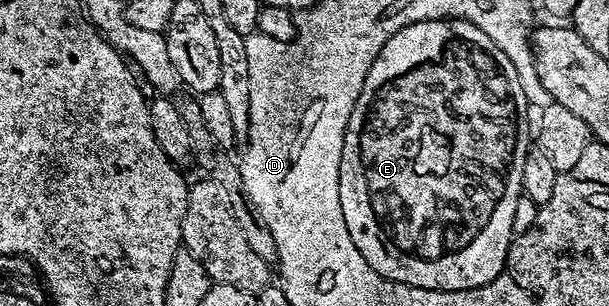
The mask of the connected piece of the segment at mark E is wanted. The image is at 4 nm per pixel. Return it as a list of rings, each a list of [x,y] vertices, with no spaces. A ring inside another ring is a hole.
[[[437,18],[408,24],[386,41],[352,108],[352,116],[346,125],[338,173],[340,208],[344,212],[344,224],[348,224],[348,236],[352,236],[352,244],[360,248],[360,256],[368,260],[377,274],[393,282],[429,290],[480,288],[480,284],[488,284],[500,277],[505,271],[508,248],[515,235],[512,215],[516,212],[519,198],[523,197],[524,156],[532,145],[532,126],[531,123],[530,126],[526,123],[526,110],[528,111],[528,103],[524,88],[520,88],[520,76],[516,76],[512,60],[508,60],[508,56],[504,56],[504,52],[496,48],[488,32],[480,32],[480,28],[476,28],[476,24],[468,20]]]

